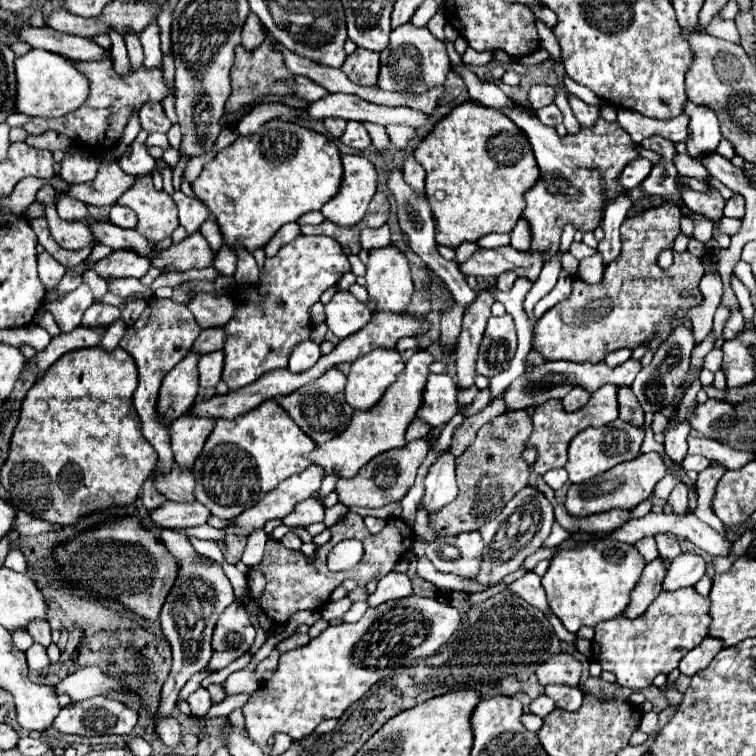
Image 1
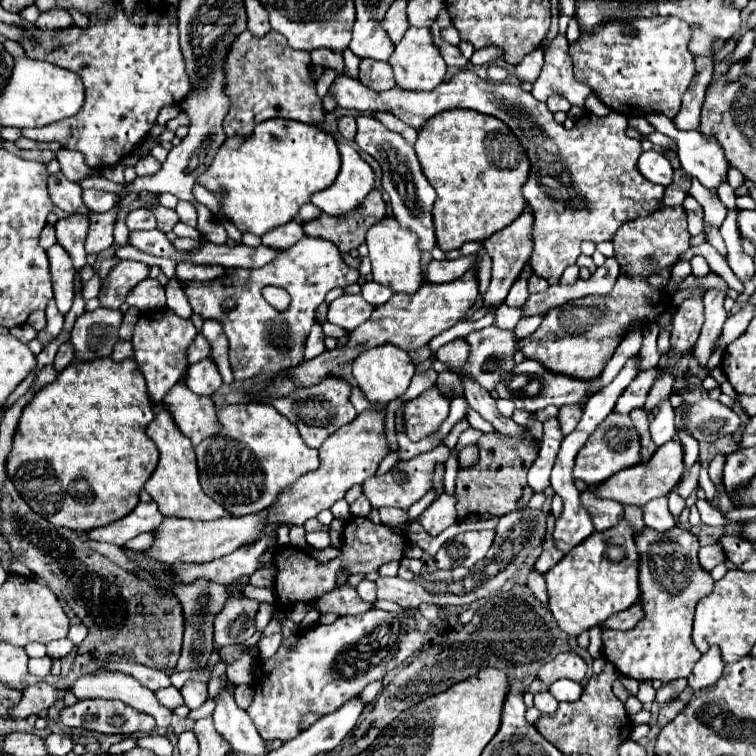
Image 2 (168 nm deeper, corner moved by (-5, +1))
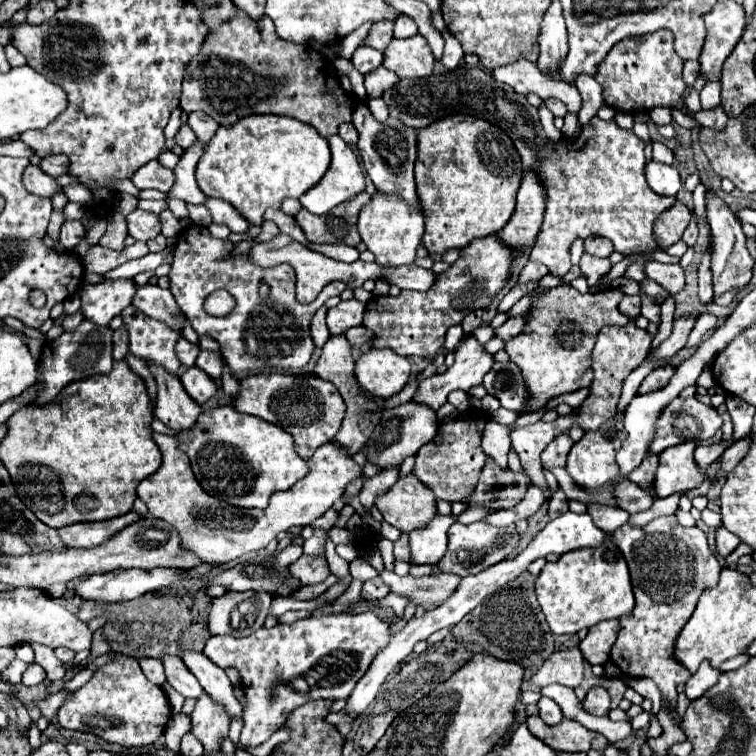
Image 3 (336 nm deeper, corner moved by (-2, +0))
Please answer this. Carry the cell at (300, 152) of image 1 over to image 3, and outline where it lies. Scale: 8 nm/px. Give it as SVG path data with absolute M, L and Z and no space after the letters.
M249 115L231 127L219 127L215 137L197 165L197 183L207 197L217 197L231 203L251 225L261 225L263 213L269 207L279 209L287 197L299 199L307 189L319 183L331 163L327 139L323 139L311 125L283 115Z

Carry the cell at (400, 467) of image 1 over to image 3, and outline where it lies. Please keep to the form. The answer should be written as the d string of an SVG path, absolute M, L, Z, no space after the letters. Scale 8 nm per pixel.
M413 473L399 477L397 483L375 501L375 505L383 519L401 533L421 529L437 515L437 497L433 497L433 491L417 481Z

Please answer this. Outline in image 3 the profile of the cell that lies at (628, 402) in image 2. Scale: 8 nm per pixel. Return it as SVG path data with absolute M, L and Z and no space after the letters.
M671 365L663 367L663 369L655 369L653 373L649 373L649 375L643 379L643 383L641 383L641 387L639 387L639 393L645 395L645 393L651 393L651 391L663 389L663 387L671 381L673 373L675 373L675 367L671 367Z

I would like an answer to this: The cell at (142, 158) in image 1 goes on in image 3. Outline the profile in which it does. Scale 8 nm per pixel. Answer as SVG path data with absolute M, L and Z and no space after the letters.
M149 161L133 175L131 181L139 189L157 189L157 191L169 193L169 189L175 183L175 177L173 177L173 171L159 165L159 161Z

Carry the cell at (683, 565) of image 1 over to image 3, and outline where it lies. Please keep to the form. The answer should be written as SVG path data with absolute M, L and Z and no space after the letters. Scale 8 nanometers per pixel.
M723 525L721 527L717 527L717 531L715 531L715 539L717 539L717 551L723 555L723 557L727 557L727 555L731 555L735 549L737 549L737 545L741 543L739 541L739 537L737 535L733 535L731 531L727 531Z

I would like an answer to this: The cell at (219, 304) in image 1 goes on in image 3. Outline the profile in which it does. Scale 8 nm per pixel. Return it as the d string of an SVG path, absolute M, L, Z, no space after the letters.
M201 351L197 361L195 361L195 367L199 367L201 371L205 371L211 379L219 379L221 377L221 371L223 371L223 359L211 351Z

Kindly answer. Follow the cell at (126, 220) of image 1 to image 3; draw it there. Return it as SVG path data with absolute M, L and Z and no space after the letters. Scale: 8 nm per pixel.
M137 209L127 217L127 229L131 237L139 241L149 241L161 233L161 221L155 213Z

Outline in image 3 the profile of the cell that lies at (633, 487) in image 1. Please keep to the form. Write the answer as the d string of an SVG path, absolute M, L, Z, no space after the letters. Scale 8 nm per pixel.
M681 443L677 447L669 447L659 455L659 469L655 475L655 495L669 497L673 493L685 493L703 483L705 473L697 469L695 463L695 443Z

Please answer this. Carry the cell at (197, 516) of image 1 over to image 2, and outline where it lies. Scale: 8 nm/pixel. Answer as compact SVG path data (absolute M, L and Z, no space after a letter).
M140 502L128 516L124 516L122 520L116 520L116 524L102 526L100 530L94 528L92 532L88 532L88 536L92 540L124 546L128 540L136 538L138 534L156 530L156 524L160 524L162 520L164 520L164 514L160 514L156 502L148 502L148 504Z

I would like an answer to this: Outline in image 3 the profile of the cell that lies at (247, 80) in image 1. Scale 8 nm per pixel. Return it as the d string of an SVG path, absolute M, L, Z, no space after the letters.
M237 9L237 13L233 15L233 21L227 21L227 25L221 25L221 29L217 29L217 33L209 33L209 37L205 39L203 47L199 49L199 53L189 61L187 69L185 69L185 79L183 79L183 93L181 93L181 109L185 113L193 113L193 111L203 111L207 115L211 115L219 125L233 125L237 123L241 117L251 115L251 113L273 113L273 115L287 115L287 117L295 117L303 123L313 125L321 137L331 137L337 133L341 121L351 121L353 117L353 109L357 109L357 101L351 99L351 95L347 95L339 83L339 75L333 67L333 63L329 63L329 59L319 53L317 49L309 47L309 45L297 45L291 41L283 41L277 37L275 29L273 29L273 21L269 17L261 17L261 21L253 21L247 13L241 13L241 9Z

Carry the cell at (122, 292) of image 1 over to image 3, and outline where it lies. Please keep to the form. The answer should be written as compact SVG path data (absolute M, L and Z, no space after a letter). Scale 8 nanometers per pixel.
M143 285L137 289L133 297L133 305L143 311L147 317L163 321L165 325L173 327L181 335L185 325L185 315L181 313L177 301L173 301L173 295L169 289L161 289L159 285Z

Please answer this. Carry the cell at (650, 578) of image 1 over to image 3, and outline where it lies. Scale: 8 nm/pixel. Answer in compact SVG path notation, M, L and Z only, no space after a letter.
M619 619L601 621L601 625L593 625L589 635L581 641L579 649L591 665L605 665L609 659L609 649L619 633Z

